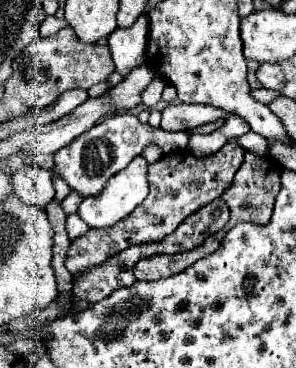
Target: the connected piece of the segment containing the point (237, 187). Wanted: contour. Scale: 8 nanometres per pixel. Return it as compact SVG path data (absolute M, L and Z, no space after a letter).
M246 153L244 163L234 177L234 185L222 195L222 199L230 207L230 221L226 229L232 229L240 221L268 223L272 217L272 205L278 191L280 191L280 165L276 165L270 157L258 157L254 153Z

